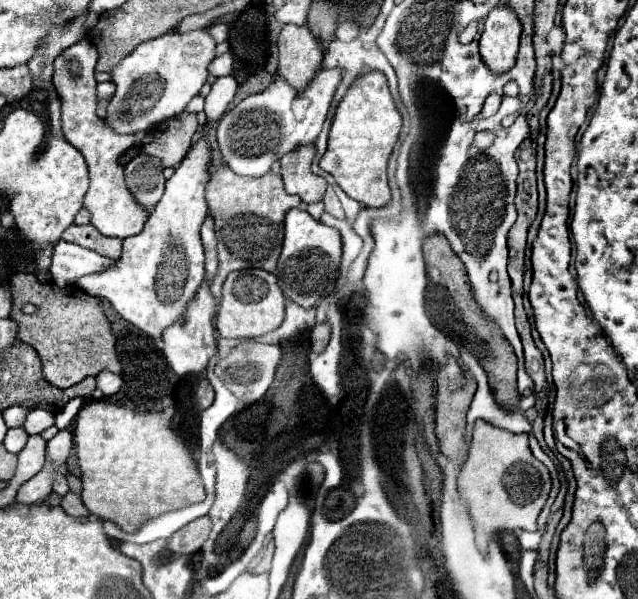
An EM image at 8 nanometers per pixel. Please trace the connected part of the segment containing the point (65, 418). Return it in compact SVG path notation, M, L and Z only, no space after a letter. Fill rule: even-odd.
M82 397L70 399L70 403L66 403L66 407L62 407L62 411L56 415L56 427L58 429L66 429L74 421L74 417L80 411L82 405L84 405L84 399Z

